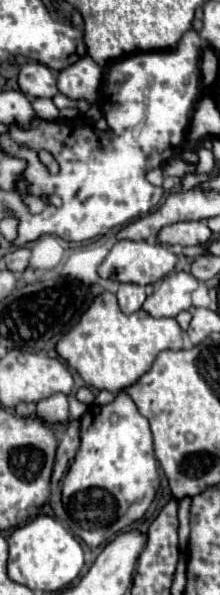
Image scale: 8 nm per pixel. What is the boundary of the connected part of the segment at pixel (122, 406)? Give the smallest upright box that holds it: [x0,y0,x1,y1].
[62,393,160,549]

